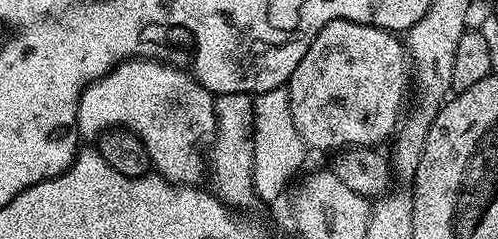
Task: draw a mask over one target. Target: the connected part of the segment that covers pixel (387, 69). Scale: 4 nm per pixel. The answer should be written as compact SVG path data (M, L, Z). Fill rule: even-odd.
M337 18L320 28L308 52L299 58L288 89L292 124L296 124L296 132L300 132L303 142L311 151L345 152L351 148L378 148L383 145L381 142L389 143L393 139L400 125L404 114L402 105L405 102L407 105L412 90L412 63L406 43L397 33L363 22Z

